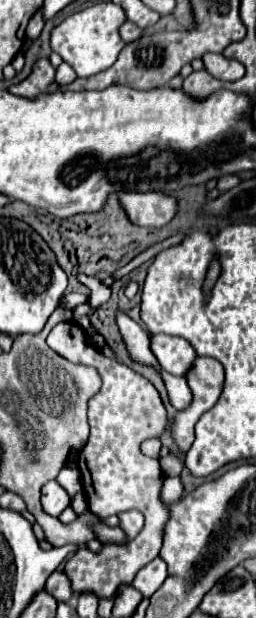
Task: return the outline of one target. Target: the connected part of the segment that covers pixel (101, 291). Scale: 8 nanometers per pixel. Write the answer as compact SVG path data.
M80 274L78 280L90 290L89 303L93 308L97 309L110 299L111 288L102 284L97 278Z

